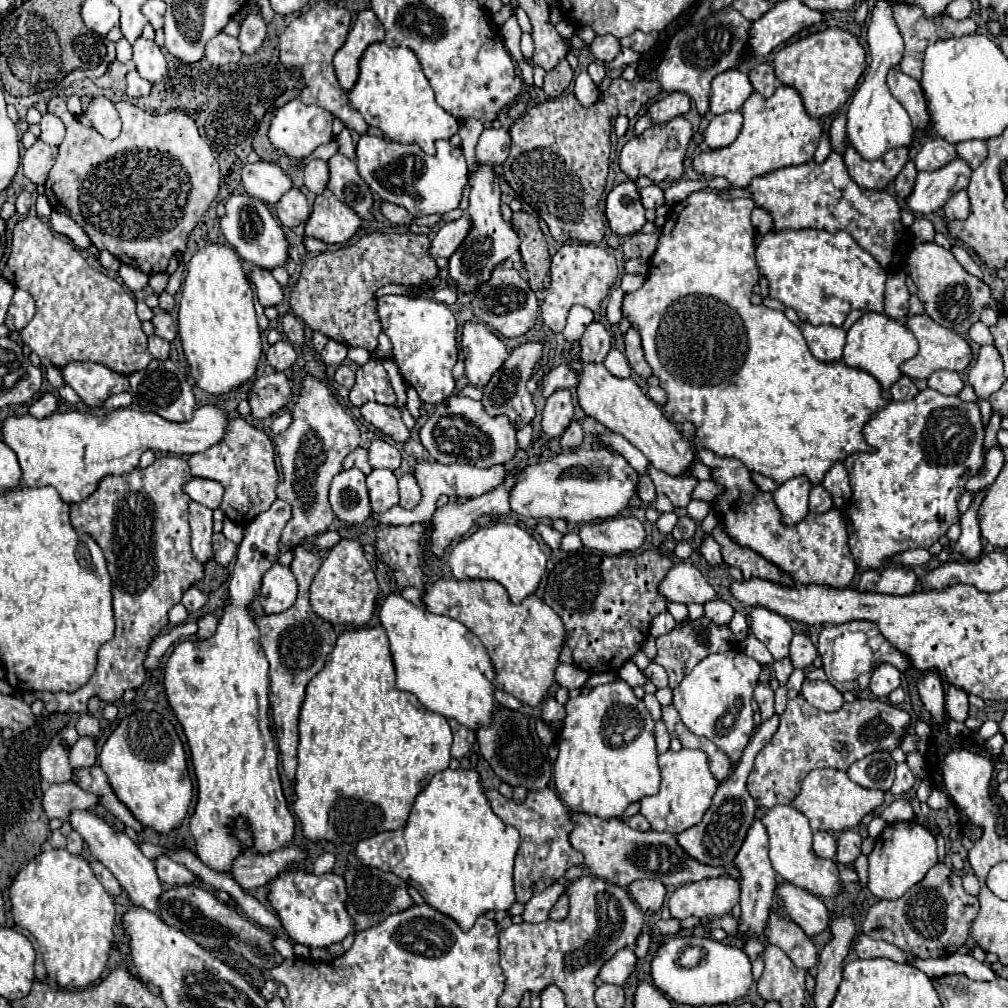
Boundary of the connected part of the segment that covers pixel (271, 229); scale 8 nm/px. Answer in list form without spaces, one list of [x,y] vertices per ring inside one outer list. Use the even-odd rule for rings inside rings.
[[[248,194],[230,196],[226,200],[226,214],[220,218],[220,230],[226,242],[244,262],[250,262],[264,270],[274,270],[278,266],[284,266],[288,260],[288,240],[284,236],[284,230],[278,224],[278,220],[274,220],[274,216],[270,214],[262,200],[256,200]],[[248,234],[252,236],[250,242],[246,242]]]

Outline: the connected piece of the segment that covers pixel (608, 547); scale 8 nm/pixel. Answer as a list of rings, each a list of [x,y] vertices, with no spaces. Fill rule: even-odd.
[[[614,516],[608,520],[582,524],[580,538],[590,550],[600,550],[604,554],[624,554],[638,550],[646,540],[646,532],[640,520],[632,516]]]

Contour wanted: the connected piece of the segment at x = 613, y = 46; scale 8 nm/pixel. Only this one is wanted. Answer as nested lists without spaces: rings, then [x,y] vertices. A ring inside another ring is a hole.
[[[612,34],[596,36],[594,42],[590,44],[590,50],[596,56],[596,60],[600,60],[600,62],[612,62],[616,58],[616,54],[620,52],[620,40],[614,38]]]

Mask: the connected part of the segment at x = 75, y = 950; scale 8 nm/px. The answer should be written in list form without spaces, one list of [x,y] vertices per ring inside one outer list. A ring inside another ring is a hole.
[[[62,848],[40,852],[14,878],[10,888],[10,902],[14,922],[36,938],[50,980],[54,980],[60,988],[74,990],[86,988],[88,984],[96,982],[102,976],[114,940],[114,920],[116,920],[114,898],[102,888],[90,864],[82,856],[72,856]]]

